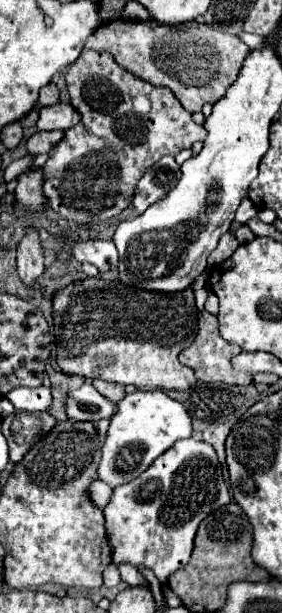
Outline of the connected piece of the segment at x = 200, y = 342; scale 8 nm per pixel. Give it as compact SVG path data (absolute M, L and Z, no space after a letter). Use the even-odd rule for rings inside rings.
M202 311L200 319L198 319L198 335L196 335L194 343L180 353L180 363L190 367L196 373L198 381L204 381L204 383L214 381L214 383L226 383L226 385L246 385L246 383L252 381L252 375L250 373L238 373L230 365L230 359L234 355L238 355L240 351L242 349L238 345L232 345L232 343L224 341L218 335L218 319L216 319L216 315L210 315L208 311Z

